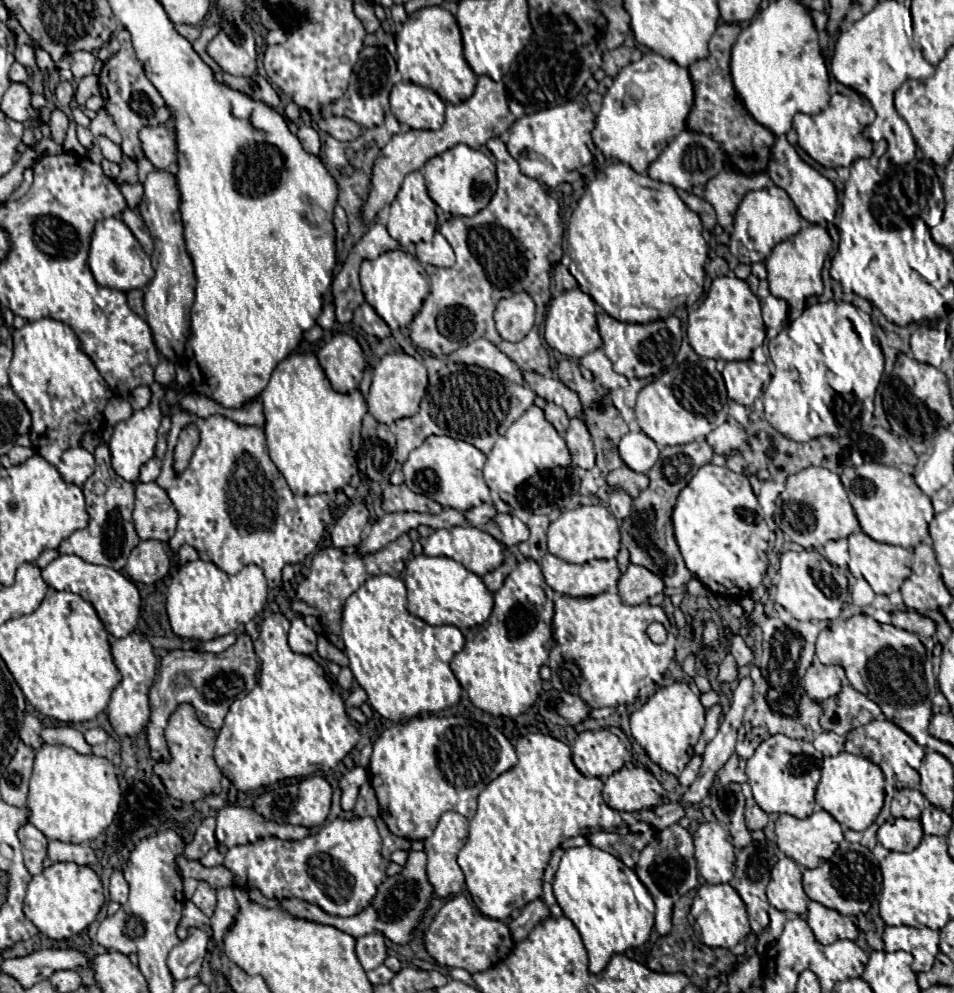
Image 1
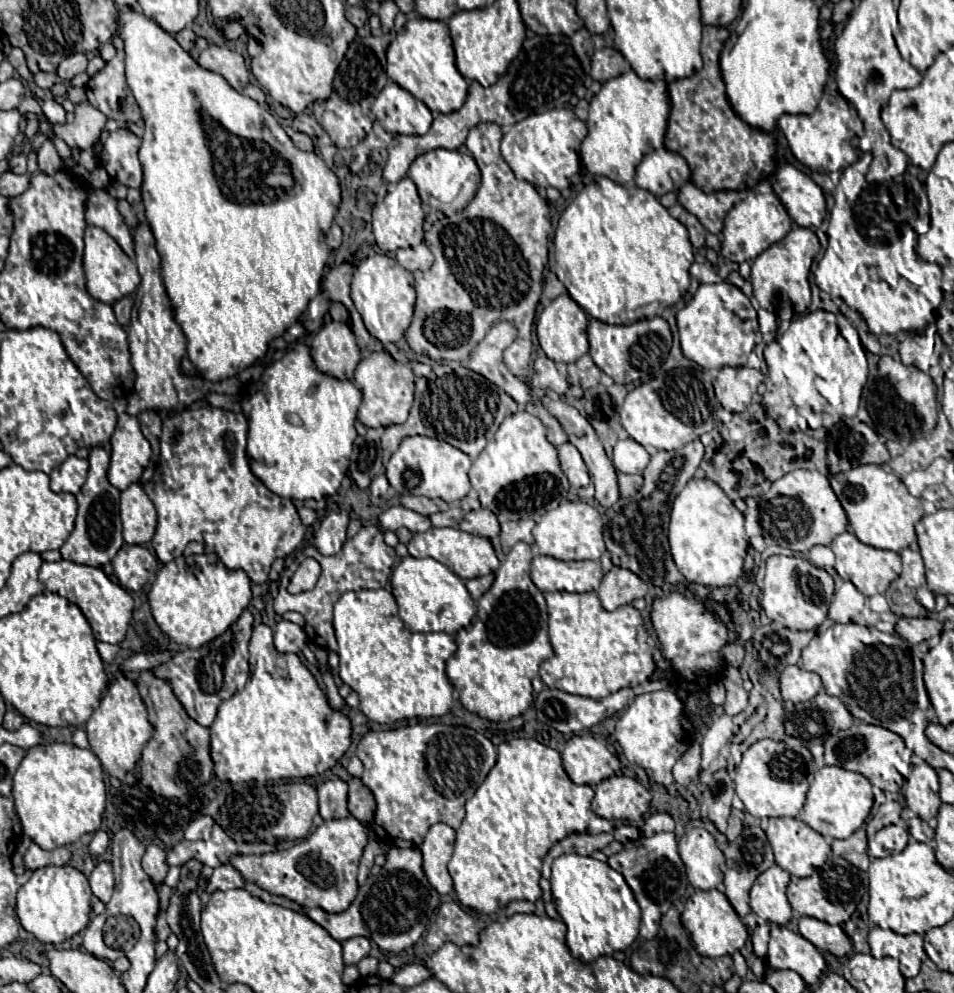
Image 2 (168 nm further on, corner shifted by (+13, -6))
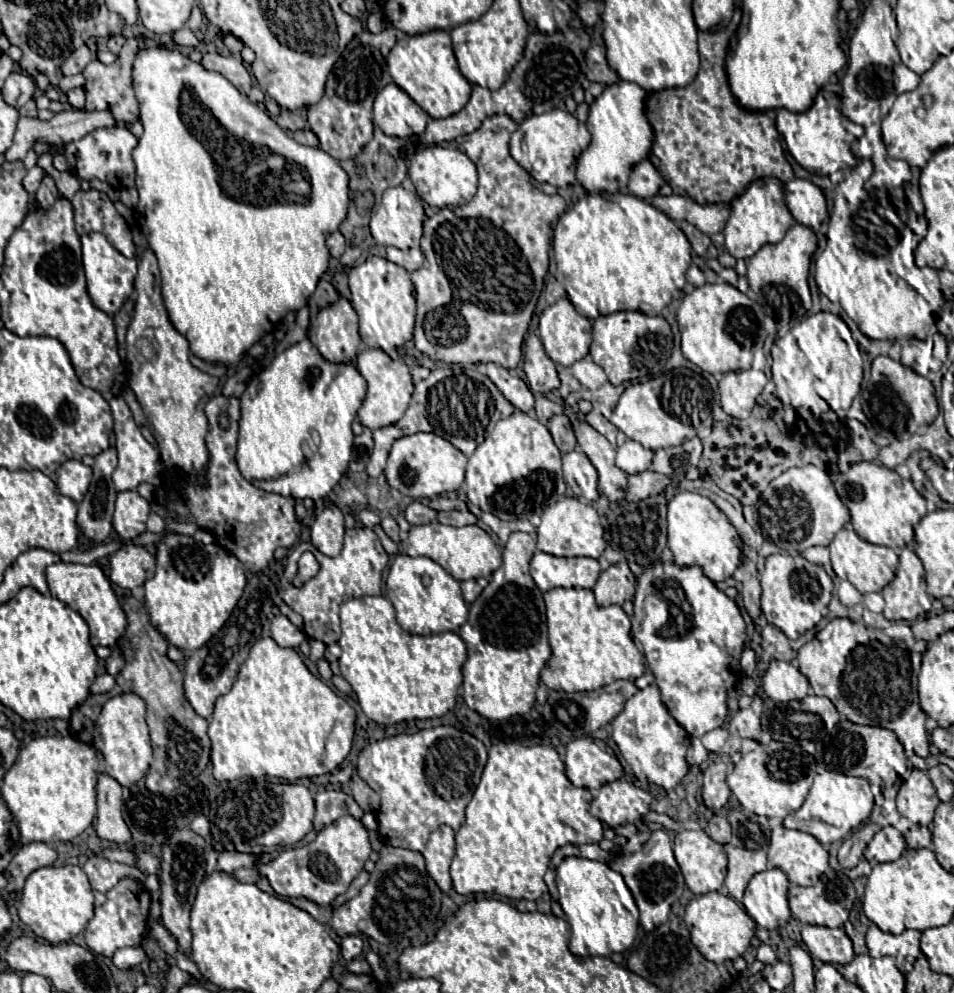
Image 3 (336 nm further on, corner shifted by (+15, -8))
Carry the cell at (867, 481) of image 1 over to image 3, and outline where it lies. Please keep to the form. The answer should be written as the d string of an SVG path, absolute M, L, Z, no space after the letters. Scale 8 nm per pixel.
M873 462L853 464L845 474L833 476L841 502L851 512L855 532L871 544L887 548L903 548L913 540L913 526L925 516L925 498L915 490L911 480L903 480L895 470Z

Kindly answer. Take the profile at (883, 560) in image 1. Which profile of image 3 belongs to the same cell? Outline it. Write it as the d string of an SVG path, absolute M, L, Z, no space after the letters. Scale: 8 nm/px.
M847 528L839 530L828 548L835 574L849 580L861 594L881 592L895 578L895 570L899 564L897 554L887 546L877 546L877 544L869 544L861 540L853 530L847 530Z

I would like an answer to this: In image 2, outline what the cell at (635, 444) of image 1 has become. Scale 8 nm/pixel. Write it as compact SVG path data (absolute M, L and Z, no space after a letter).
M633 438L619 440L613 450L613 466L617 468L617 472L625 474L641 474L649 464L649 458L649 452Z

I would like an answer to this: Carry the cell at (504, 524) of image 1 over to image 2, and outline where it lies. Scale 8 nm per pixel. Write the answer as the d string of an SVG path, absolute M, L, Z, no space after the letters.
M477 508L467 512L463 516L463 522L459 522L457 528L475 536L485 536L485 538L493 538L499 534L499 522L495 514L491 514L491 510L487 508Z

